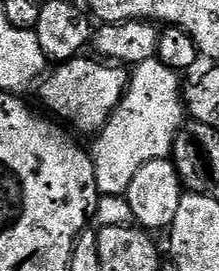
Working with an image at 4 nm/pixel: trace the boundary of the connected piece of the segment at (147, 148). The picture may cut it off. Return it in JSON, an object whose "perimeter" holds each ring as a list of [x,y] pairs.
{"perimeter":[[[156,58],[140,62],[129,73],[126,93],[118,108],[108,118],[90,148],[99,190],[96,220],[99,225],[131,223],[130,207],[125,192],[145,162],[167,159],[177,145],[186,120],[184,84],[179,73],[173,72]]]}

